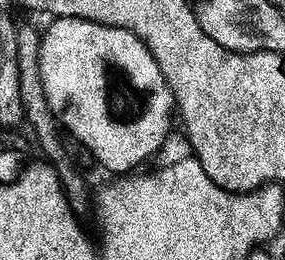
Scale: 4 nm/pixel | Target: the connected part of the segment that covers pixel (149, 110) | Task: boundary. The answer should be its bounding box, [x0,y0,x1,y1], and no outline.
[39,17,175,174]

